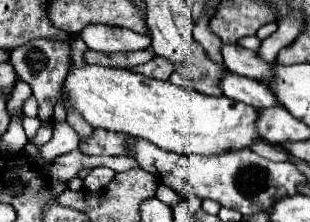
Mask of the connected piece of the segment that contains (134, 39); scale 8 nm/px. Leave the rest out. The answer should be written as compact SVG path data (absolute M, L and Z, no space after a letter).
M90 23L78 33L88 49L104 53L128 53L150 47L150 37L130 31L126 27L110 27L102 23Z

